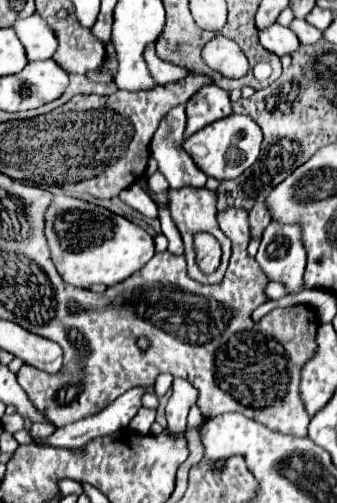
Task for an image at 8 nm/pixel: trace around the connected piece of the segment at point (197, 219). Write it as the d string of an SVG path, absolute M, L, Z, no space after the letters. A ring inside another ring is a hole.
M182 187L182 189L168 189L168 209L170 209L170 215L172 215L172 221L174 225L178 227L180 231L180 237L184 241L184 257L186 257L186 263L188 263L188 275L198 281L198 283L218 283L222 281L224 273L226 273L226 267L228 267L228 259L230 259L230 239L226 239L226 235L218 229L218 223L216 223L216 193L206 189L206 187ZM196 231L208 231L212 233L220 247L222 247L222 263L218 267L218 271L214 271L212 275L204 275L196 261L194 261L194 249L192 249L192 235Z

